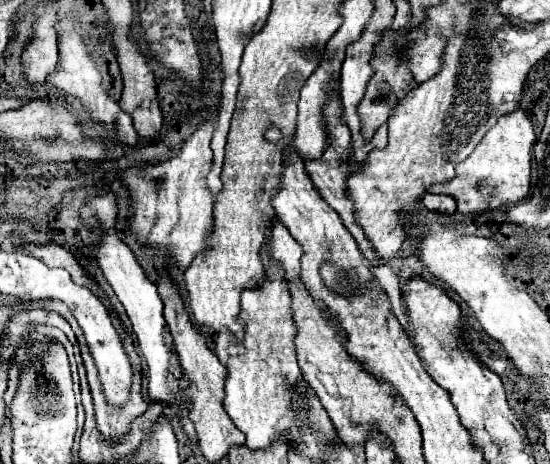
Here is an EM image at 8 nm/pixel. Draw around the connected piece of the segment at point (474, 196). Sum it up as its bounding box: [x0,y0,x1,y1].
[428,108,534,214]

